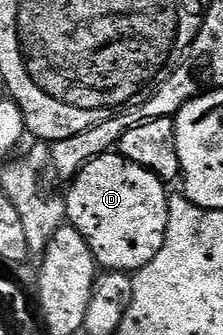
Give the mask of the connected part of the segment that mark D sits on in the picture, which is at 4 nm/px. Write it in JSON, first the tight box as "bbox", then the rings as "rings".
{"bbox":[66,152,168,272],"rings":[[[109,152],[98,156],[80,169],[80,173],[71,179],[72,186],[66,193],[66,222],[86,240],[101,271],[123,270],[135,272],[150,264],[164,243],[166,224],[168,223],[168,195],[165,183],[159,176],[146,168],[126,160],[119,152]]]}

